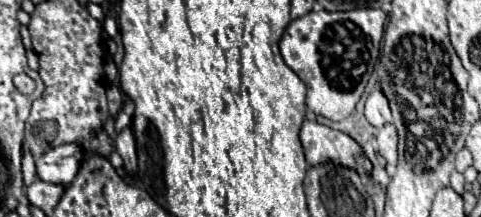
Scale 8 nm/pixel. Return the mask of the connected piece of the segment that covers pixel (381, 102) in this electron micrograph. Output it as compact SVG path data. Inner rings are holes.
M381 91L371 93L369 99L365 101L365 119L373 127L383 127L393 121L391 111L389 111L389 103Z

